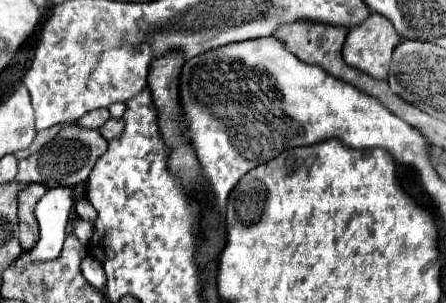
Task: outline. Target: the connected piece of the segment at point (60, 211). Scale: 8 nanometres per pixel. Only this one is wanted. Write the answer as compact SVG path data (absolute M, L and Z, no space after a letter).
M52 187L44 193L44 197L36 205L36 219L40 225L40 241L32 251L24 251L16 259L16 267L24 269L24 265L32 261L52 261L60 255L64 239L66 239L66 223L72 207L72 191Z

